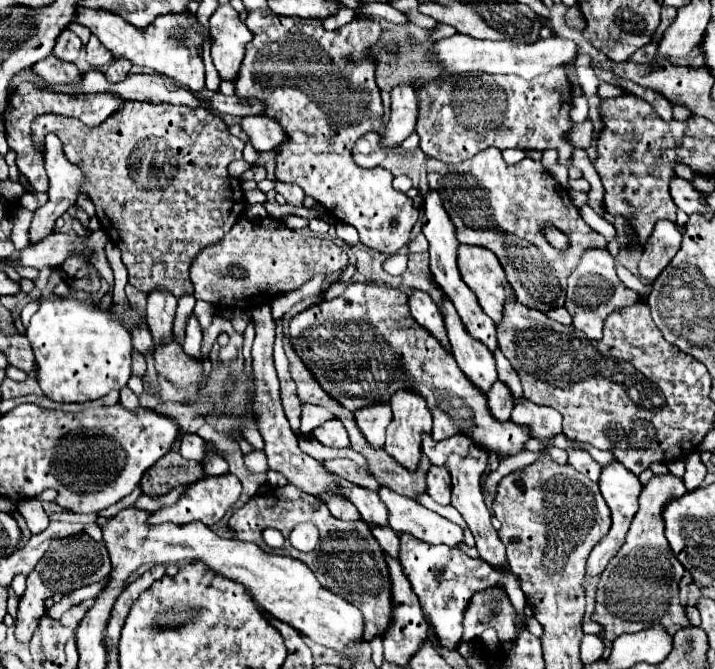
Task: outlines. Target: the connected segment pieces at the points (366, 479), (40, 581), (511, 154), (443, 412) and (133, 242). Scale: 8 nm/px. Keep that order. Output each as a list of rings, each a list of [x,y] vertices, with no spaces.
[[[331,459],[331,461],[327,461],[327,469],[345,477],[345,479],[349,479],[355,485],[365,487],[365,489],[371,489],[371,491],[379,489],[377,479],[373,479],[367,471],[359,469],[351,459]]]
[[[77,533],[77,535],[69,535],[69,537],[61,537],[57,541],[53,541],[53,545],[49,547],[49,553],[45,553],[45,557],[41,557],[41,561],[37,563],[37,569],[33,569],[33,573],[29,573],[27,577],[27,589],[19,601],[19,611],[15,617],[15,637],[19,641],[29,641],[39,625],[39,619],[43,617],[43,609],[45,609],[45,599],[61,593],[61,595],[69,595],[85,585],[91,583],[101,583],[107,581],[111,573],[111,561],[109,561],[109,553],[105,543],[99,543],[95,539],[91,539],[87,533]]]
[[[505,149],[501,153],[505,162],[510,165],[521,162],[527,156],[527,152],[520,149]]]
[[[355,283],[347,287],[341,297],[313,305],[313,313],[321,313],[321,317],[365,317],[365,321],[373,321],[373,329],[381,333],[381,341],[389,341],[389,345],[401,353],[405,369],[413,373],[413,381],[417,381],[413,389],[427,399],[429,411],[433,415],[433,437],[437,441],[461,433],[487,453],[493,451],[505,457],[521,453],[525,443],[531,439],[529,427],[517,425],[511,419],[497,421],[489,413],[487,395],[481,393],[481,389],[473,389],[473,383],[465,377],[465,373],[461,373],[457,361],[453,361],[453,355],[427,329],[421,329],[421,325],[413,321],[405,293],[397,289]]]
[[[125,101],[113,117],[107,117],[97,127],[87,127],[83,121],[63,115],[41,115],[37,123],[33,123],[33,139],[43,147],[43,137],[49,131],[61,137],[67,159],[83,169],[85,183],[81,191],[91,197],[101,229],[109,235],[111,243],[121,249],[129,283],[145,293],[169,289],[175,297],[191,295],[193,283],[189,279],[189,267],[193,257],[203,247],[223,239],[247,207],[241,181],[233,179],[227,171],[227,165],[241,157],[243,141],[231,135],[227,125],[203,107],[191,109],[145,101]]]

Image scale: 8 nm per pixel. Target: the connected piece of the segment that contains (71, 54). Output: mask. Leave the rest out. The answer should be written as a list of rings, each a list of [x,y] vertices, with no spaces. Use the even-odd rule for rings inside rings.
[[[65,29],[55,43],[53,55],[63,61],[75,61],[79,55],[79,49],[81,49],[81,39],[71,29]]]

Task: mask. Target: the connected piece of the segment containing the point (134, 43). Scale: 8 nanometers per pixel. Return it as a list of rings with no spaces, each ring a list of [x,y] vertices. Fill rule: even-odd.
[[[75,5],[73,21],[91,29],[91,33],[113,53],[133,61],[133,65],[149,67],[157,73],[163,73],[175,79],[179,85],[199,93],[205,89],[205,69],[203,69],[203,25],[197,21],[197,15],[183,13],[167,13],[159,15],[147,29],[137,29],[127,23],[117,13],[107,9],[89,9],[83,5]]]

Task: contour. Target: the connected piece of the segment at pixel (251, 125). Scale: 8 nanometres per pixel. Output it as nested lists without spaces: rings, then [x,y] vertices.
[[[243,117],[241,129],[251,139],[251,145],[257,151],[273,151],[285,141],[285,133],[281,125],[271,117]]]

